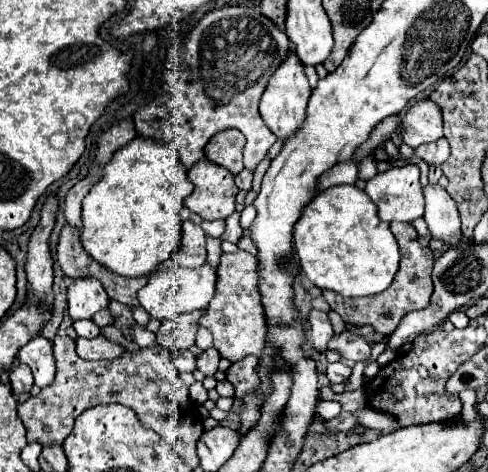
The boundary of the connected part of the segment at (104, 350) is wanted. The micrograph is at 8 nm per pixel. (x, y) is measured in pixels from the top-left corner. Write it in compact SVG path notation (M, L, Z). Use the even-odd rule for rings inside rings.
M97 336L93 340L77 338L75 342L77 342L77 354L85 360L111 360L111 358L119 358L119 354L125 352L125 346L105 336Z

